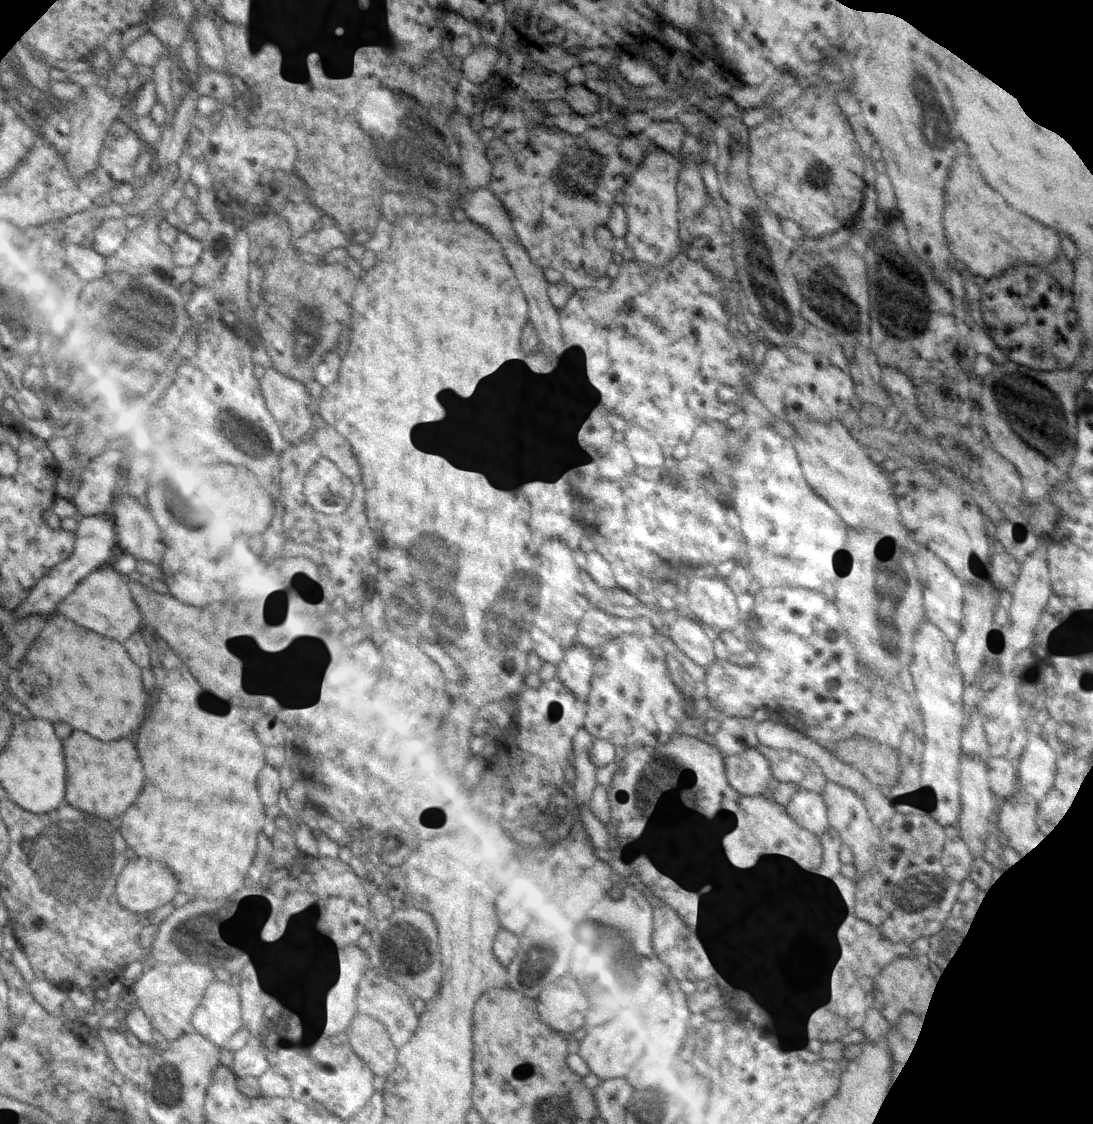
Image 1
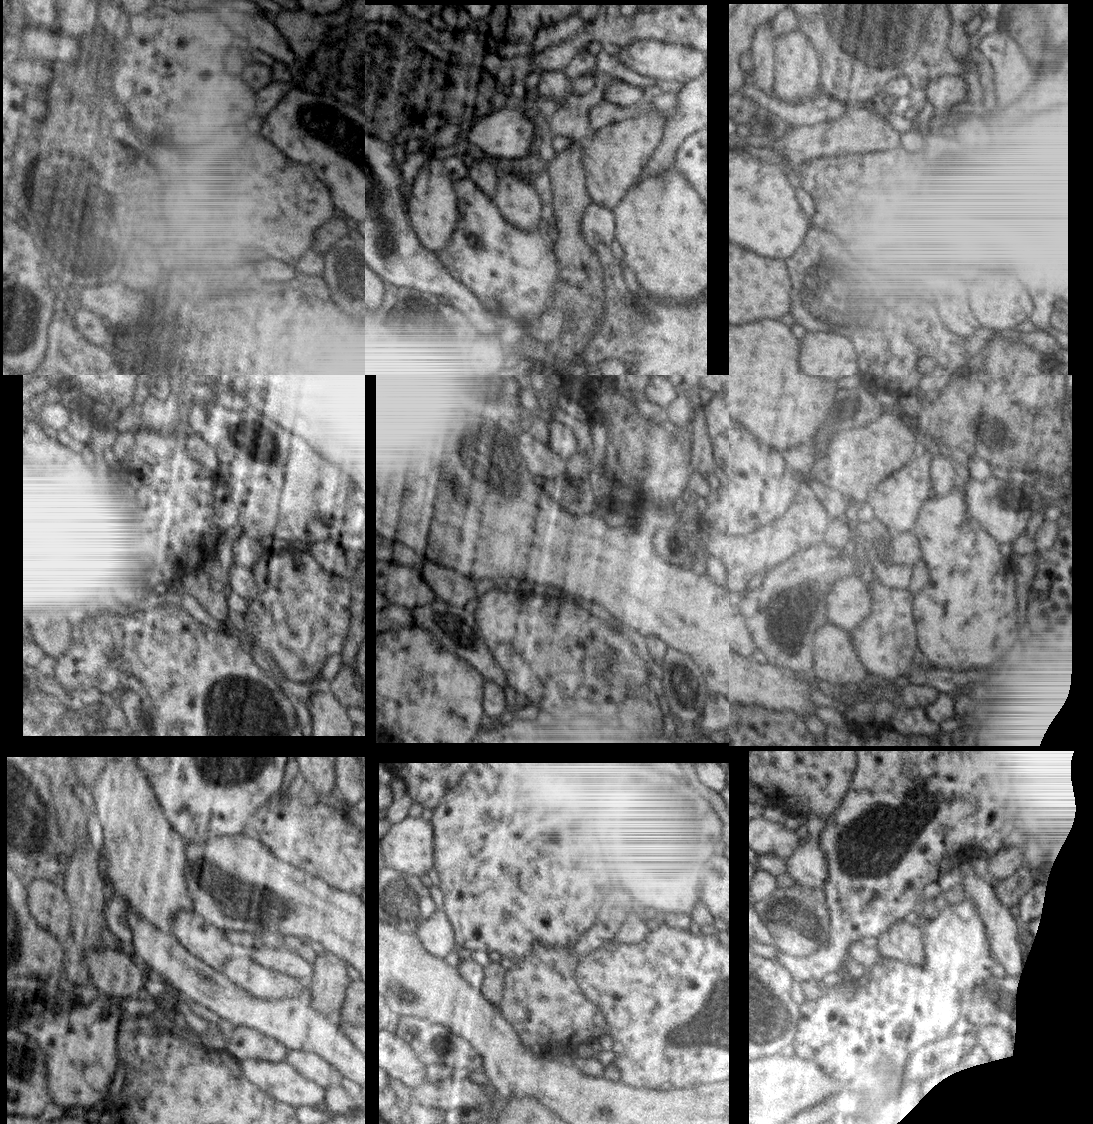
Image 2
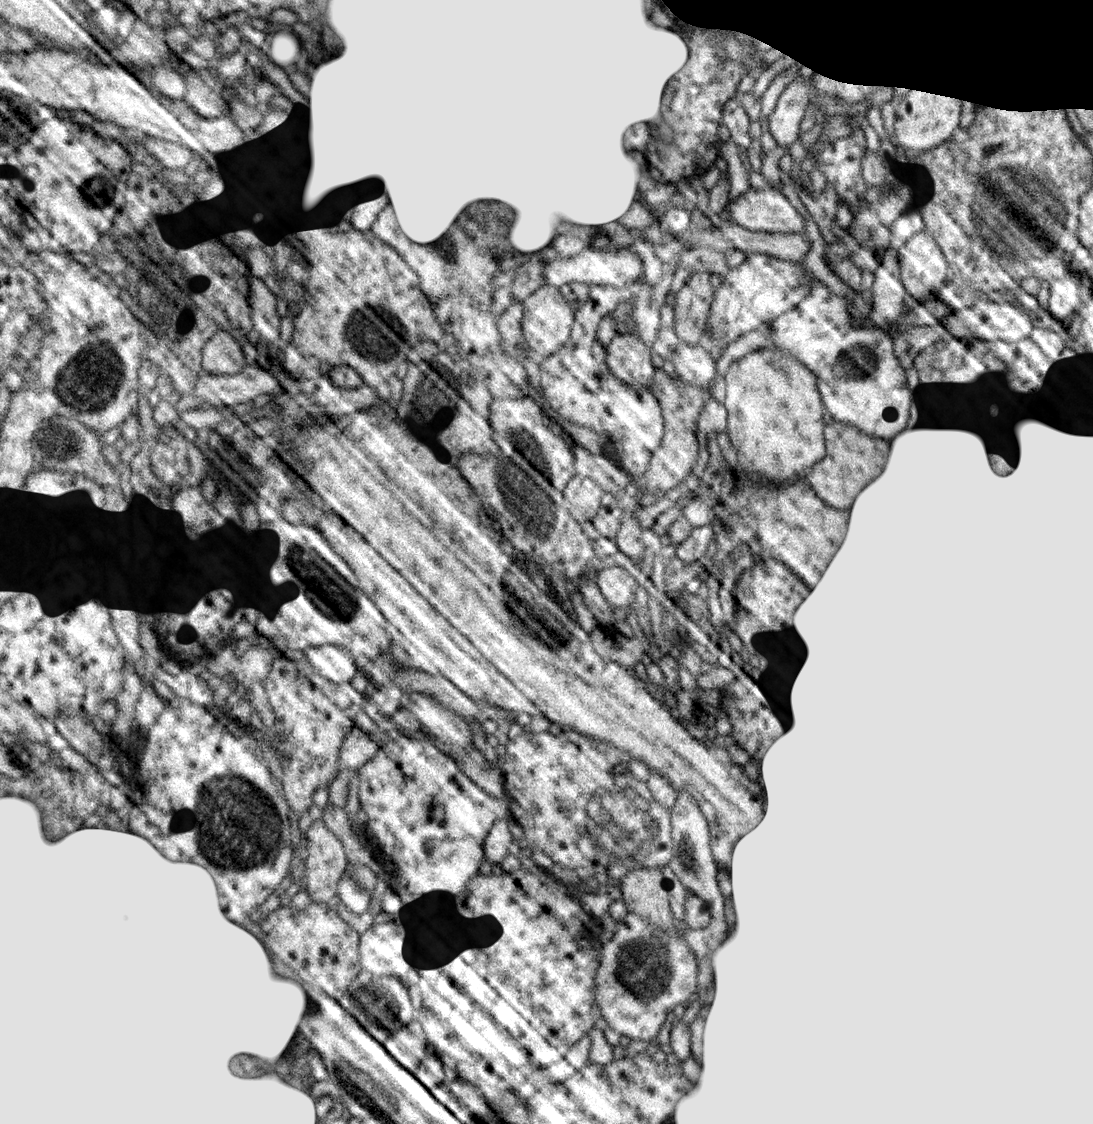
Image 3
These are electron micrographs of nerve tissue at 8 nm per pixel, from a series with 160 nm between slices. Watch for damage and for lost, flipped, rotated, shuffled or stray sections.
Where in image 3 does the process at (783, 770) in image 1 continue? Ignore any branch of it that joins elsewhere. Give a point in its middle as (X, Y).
(379, 1006)

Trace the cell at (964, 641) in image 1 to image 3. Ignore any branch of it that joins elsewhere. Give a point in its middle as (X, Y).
(254, 1070)

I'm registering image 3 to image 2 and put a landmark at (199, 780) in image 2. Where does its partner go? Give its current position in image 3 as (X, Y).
(203, 856)

